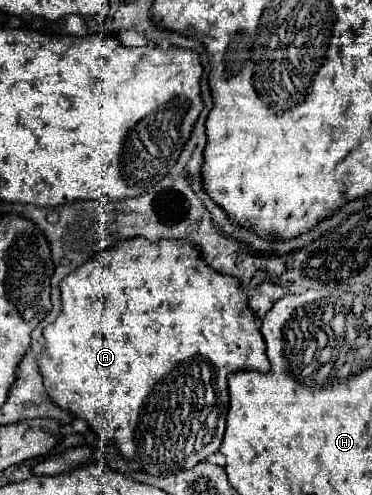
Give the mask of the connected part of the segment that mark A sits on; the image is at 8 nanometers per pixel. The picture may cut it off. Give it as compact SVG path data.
M135 236L129 240L115 242L101 256L85 262L61 282L61 304L63 304L63 310L59 318L43 330L43 336L49 348L45 348L45 352L39 356L39 366L41 366L47 394L57 406L71 410L75 416L85 418L90 430L101 440L113 440L121 448L123 456L127 456L135 468L153 476L193 468L197 462L205 460L209 454L219 450L223 432L225 432L225 416L229 410L229 390L227 390L229 372L235 372L235 370L269 372L265 340L259 330L257 316L249 308L247 296L241 290L241 282L235 276L225 276L223 272L213 270L203 260L203 252L199 252L199 248L195 244L189 244L187 240L151 242L143 236Z

